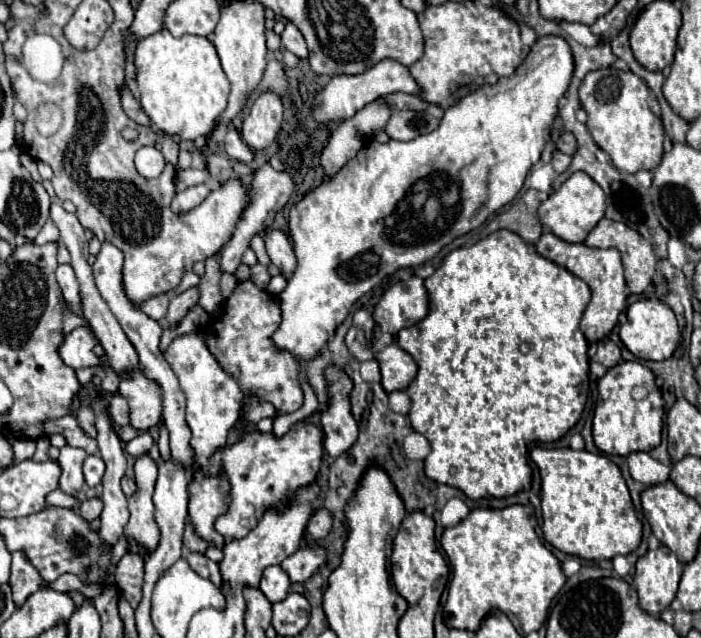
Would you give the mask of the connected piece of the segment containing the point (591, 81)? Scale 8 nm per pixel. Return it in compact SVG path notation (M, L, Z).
M601 68L589 72L579 88L581 106L587 112L587 128L597 146L611 156L617 170L635 174L639 170L653 170L663 156L665 128L659 116L649 108L649 88L633 72L615 68Z

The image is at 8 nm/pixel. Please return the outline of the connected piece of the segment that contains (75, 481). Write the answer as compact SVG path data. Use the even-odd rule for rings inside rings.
M63 446L61 454L57 458L57 464L61 468L61 480L59 486L65 494L71 496L79 496L81 488L85 488L85 480L83 480L83 460L87 458L87 452L81 448L73 448L73 446Z

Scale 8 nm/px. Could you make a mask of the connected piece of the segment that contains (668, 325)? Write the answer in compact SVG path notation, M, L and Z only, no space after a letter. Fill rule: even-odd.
M639 300L627 308L627 322L621 324L619 336L629 352L641 360L667 360L677 348L679 326L673 310L661 300Z

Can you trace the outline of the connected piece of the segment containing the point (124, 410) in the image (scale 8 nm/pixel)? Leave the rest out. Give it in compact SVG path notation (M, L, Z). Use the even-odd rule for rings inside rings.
M113 394L111 402L109 402L109 414L111 414L111 420L117 426L127 426L129 424L129 404L127 404L127 400L119 394Z

